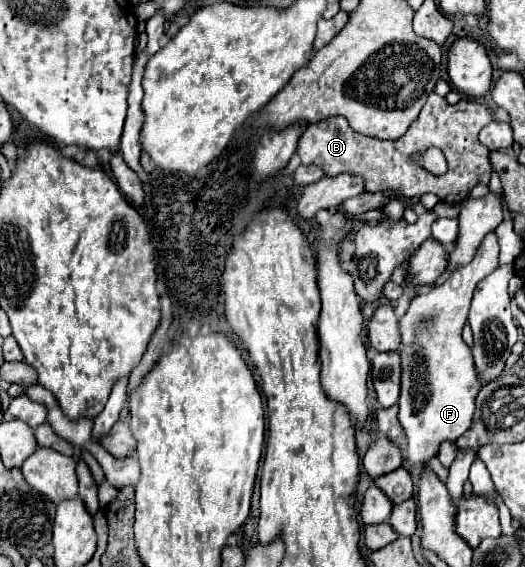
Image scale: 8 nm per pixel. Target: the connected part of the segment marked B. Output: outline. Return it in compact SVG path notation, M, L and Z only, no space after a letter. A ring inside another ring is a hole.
M432 91L418 119L396 141L358 135L346 119L334 117L308 125L304 129L304 137L300 135L298 141L298 155L302 159L302 165L322 167L324 175L328 177L334 177L338 173L360 175L364 179L364 189L370 193L394 191L406 195L408 199L416 199L424 193L434 193L440 197L440 201L462 203L476 185L488 185L490 181L490 151L482 147L482 143L478 143L478 131L492 119L492 113L478 101L462 99L456 105L450 105L444 97ZM430 147L438 147L446 155L448 171L444 175L434 177L414 161L414 155L420 155Z

